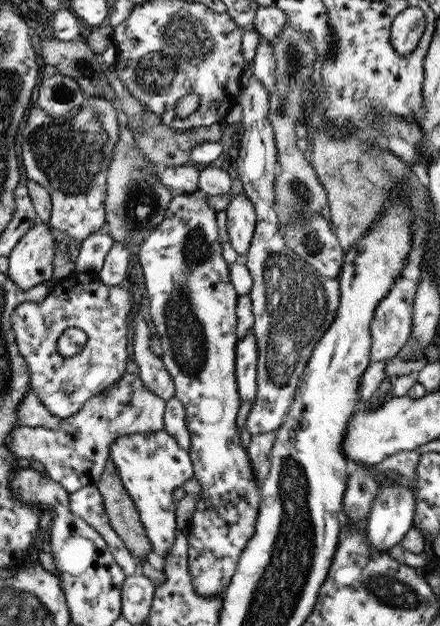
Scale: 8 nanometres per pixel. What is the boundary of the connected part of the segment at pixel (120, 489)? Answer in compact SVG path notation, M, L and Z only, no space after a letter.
M112 458L107 459L105 470L96 486L102 494L112 529L136 559L145 558L152 551L151 543L132 501L132 495L123 484Z

